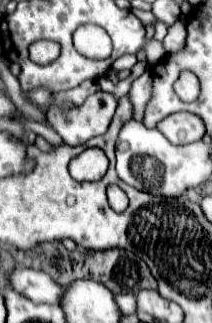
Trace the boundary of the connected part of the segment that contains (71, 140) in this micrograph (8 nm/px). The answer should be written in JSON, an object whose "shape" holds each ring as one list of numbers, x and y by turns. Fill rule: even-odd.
{"shape":[[98,90,96,94,88,96,84,106,48,108,46,118,48,118,48,124,62,136,66,144,76,146,76,144,84,144,94,136,104,134,112,122,116,106,118,102,114,94]]}

